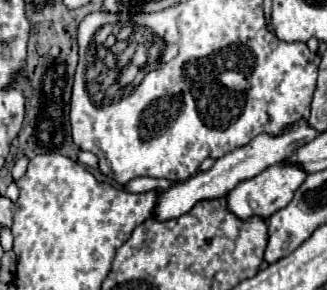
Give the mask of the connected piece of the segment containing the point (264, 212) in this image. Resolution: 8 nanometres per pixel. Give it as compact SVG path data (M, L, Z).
M278 162L274 166L268 166L264 172L260 172L258 176L240 182L230 194L228 194L228 208L242 220L258 214L262 218L270 218L274 212L282 210L294 196L294 192L298 190L298 186L306 180L306 170L302 170L298 164L286 164L286 162Z

